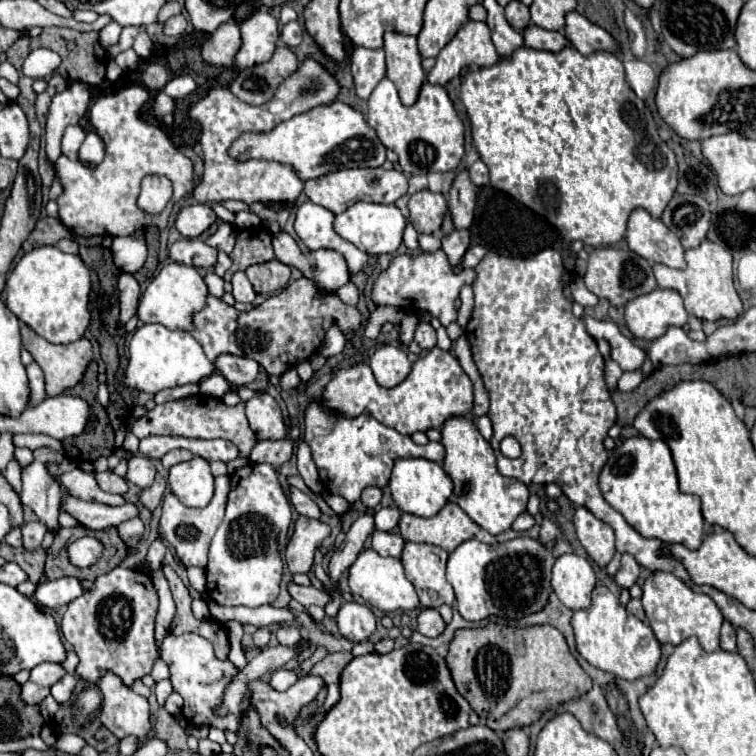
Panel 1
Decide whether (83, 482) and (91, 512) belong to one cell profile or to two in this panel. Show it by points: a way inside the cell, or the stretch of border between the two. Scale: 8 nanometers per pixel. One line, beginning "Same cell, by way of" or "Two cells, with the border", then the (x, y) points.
Two cells, with the border (69, 495), (72, 495), (73, 497), (78, 497), (83, 501), (104, 503), (105, 505), (112, 506), (121, 506), (126, 503)

